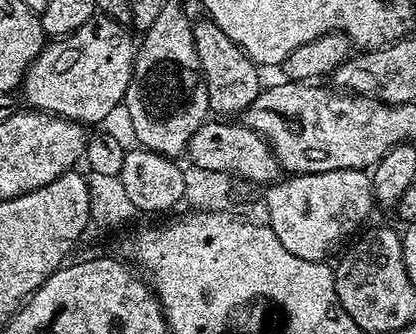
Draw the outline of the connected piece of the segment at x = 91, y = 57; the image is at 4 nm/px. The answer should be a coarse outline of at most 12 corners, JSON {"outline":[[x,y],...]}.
{"outline":[[113,16],[55,38],[23,76],[37,112],[99,124],[136,41]]}

